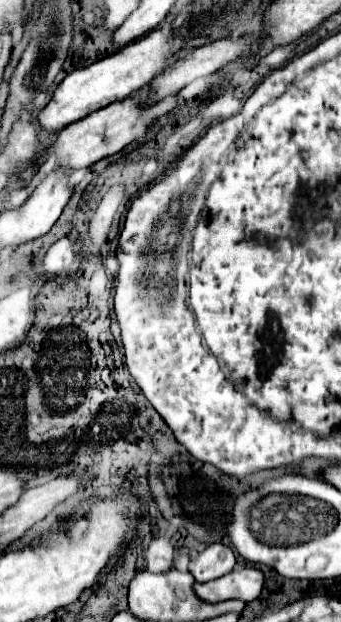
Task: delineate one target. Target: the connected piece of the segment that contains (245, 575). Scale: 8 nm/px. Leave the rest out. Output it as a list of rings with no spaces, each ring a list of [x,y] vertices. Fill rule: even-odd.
[[[237,567],[229,575],[209,583],[195,583],[195,595],[205,603],[221,603],[227,599],[255,601],[263,589],[263,573],[255,567]]]

